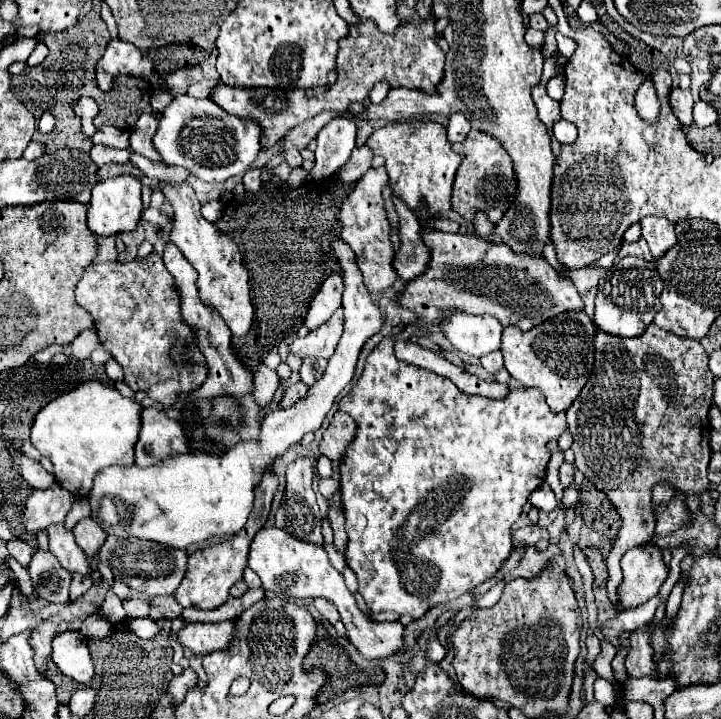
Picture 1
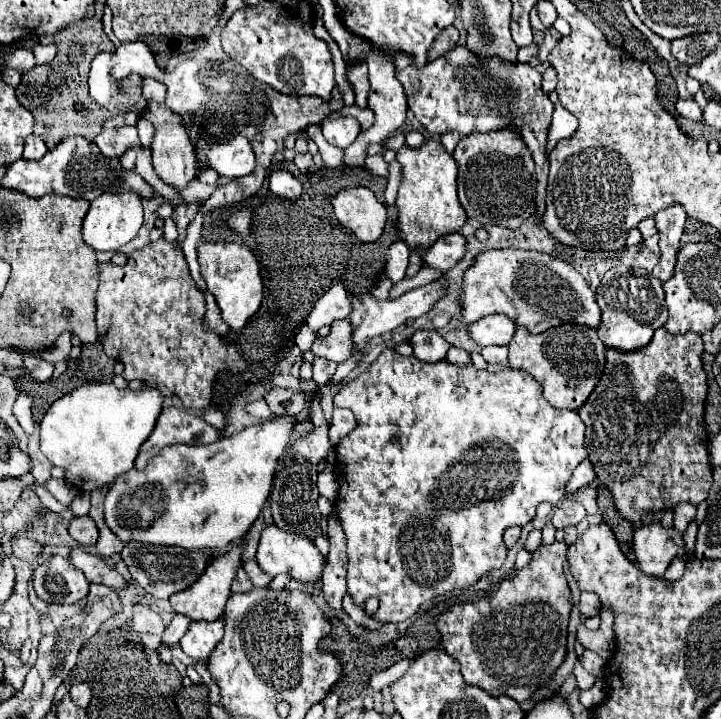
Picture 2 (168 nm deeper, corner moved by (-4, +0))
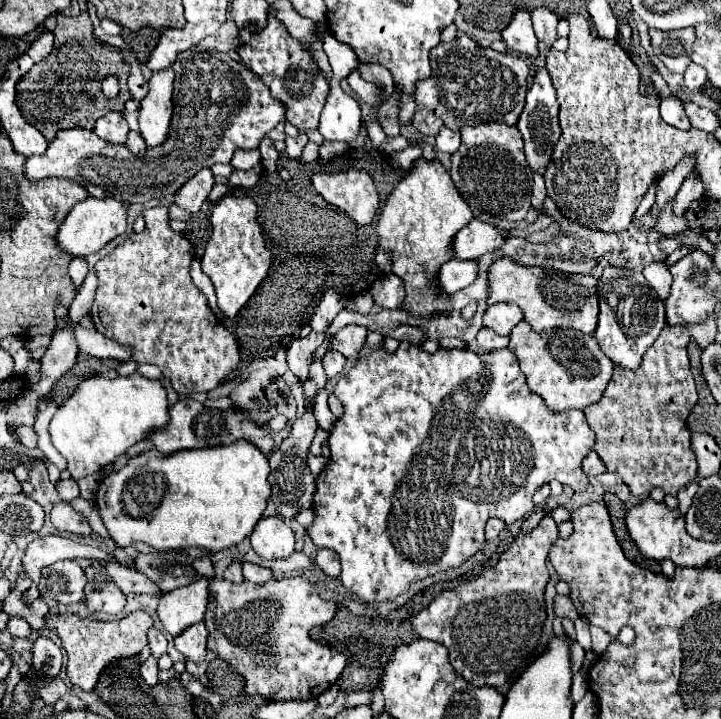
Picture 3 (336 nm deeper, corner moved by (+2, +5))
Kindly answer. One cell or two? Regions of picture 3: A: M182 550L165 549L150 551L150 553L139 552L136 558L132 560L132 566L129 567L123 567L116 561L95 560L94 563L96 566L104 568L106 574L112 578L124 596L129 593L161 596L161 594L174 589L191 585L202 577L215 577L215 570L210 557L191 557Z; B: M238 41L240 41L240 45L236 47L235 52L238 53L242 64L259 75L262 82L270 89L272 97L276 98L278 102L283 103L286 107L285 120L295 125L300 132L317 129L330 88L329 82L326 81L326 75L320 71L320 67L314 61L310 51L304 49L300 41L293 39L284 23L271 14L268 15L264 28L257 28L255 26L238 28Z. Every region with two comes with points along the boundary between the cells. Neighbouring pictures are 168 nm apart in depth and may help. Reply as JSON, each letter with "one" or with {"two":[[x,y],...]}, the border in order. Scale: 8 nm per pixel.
{"A":{"two":[[132,565],[152,582],[161,593]]},"B":"one"}

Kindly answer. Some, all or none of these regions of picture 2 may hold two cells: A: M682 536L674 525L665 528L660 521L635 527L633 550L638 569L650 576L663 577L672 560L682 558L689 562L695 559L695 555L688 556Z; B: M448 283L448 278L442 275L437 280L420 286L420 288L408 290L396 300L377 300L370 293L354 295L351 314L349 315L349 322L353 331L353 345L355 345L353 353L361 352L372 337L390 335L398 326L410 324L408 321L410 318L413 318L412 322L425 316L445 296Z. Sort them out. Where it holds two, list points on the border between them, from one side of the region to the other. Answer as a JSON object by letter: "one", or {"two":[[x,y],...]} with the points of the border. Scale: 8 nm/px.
{"A":"one","B":"one"}

